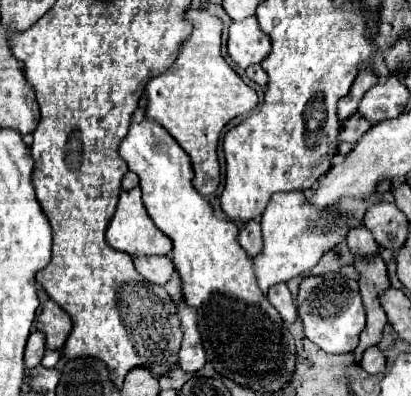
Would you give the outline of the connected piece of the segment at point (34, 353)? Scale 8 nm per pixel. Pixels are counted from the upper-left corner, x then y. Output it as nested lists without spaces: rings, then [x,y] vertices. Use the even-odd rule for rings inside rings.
[[[33,331],[27,339],[27,347],[25,347],[25,367],[33,369],[41,363],[45,353],[45,335],[41,331]]]

